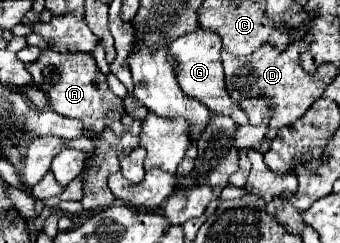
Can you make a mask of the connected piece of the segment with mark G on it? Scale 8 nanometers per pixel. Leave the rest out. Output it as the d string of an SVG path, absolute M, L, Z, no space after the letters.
M203 28L191 32L191 34L183 34L177 40L173 40L169 44L169 52L173 54L173 58L179 62L179 72L177 72L177 80L183 88L183 92L189 98L195 98L199 102L203 102L211 114L227 114L231 116L237 124L247 124L247 114L241 112L239 104L235 104L225 88L225 74L223 74L223 66L221 66L221 40L219 36L215 36L215 32L207 32Z

